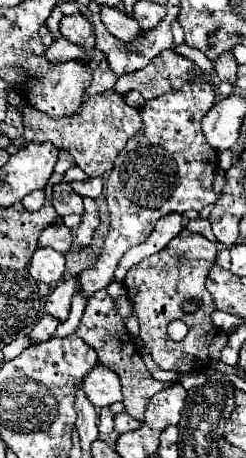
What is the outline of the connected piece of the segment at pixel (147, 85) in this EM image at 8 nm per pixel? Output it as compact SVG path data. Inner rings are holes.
M163 50L145 68L123 74L115 84L115 92L125 94L129 90L137 90L143 94L143 98L151 100L165 92L175 92L183 88L183 84L191 82L193 78L195 64L189 58L173 50Z

